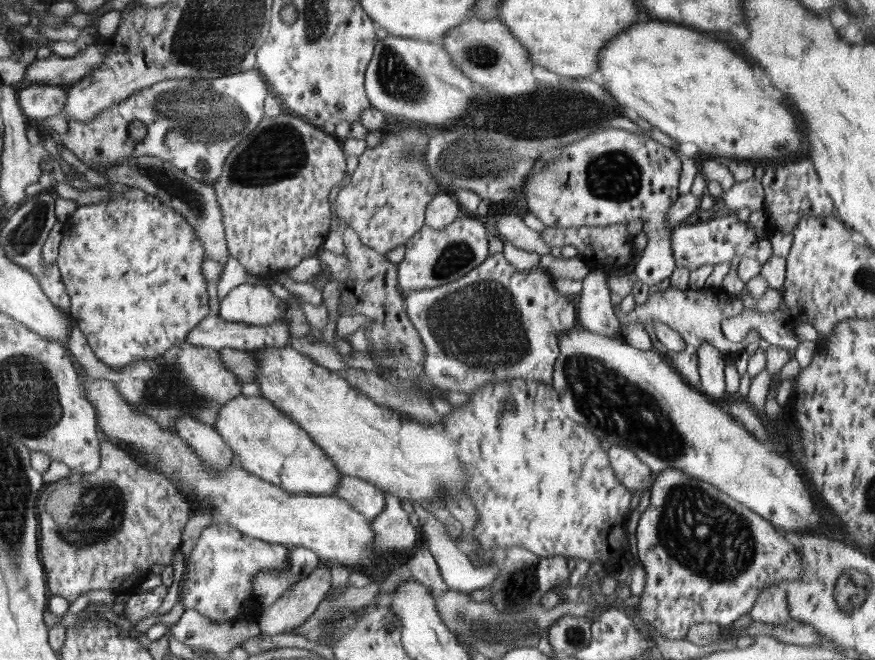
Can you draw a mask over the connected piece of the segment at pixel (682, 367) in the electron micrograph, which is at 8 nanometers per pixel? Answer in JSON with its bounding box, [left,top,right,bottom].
[624,284,760,387]

